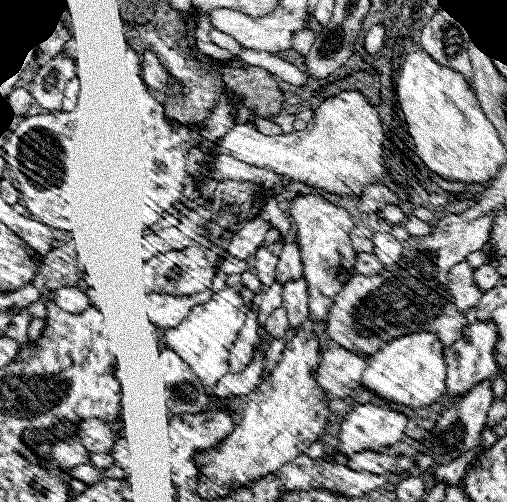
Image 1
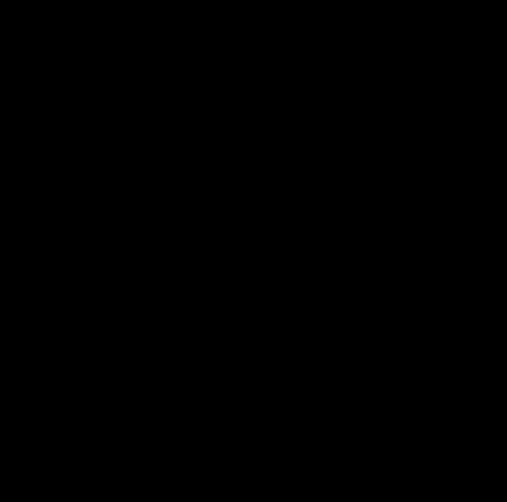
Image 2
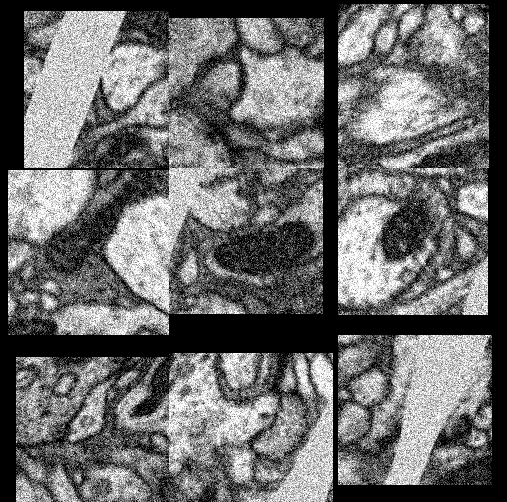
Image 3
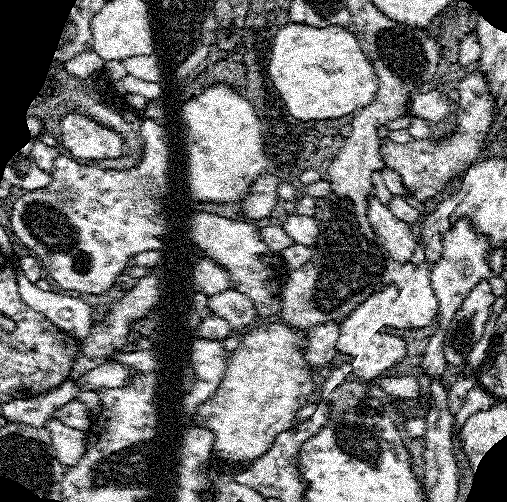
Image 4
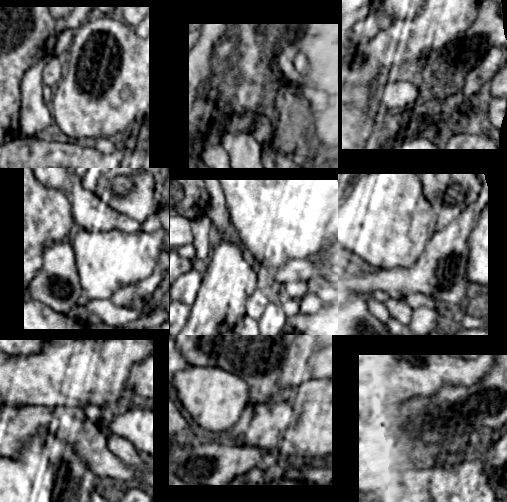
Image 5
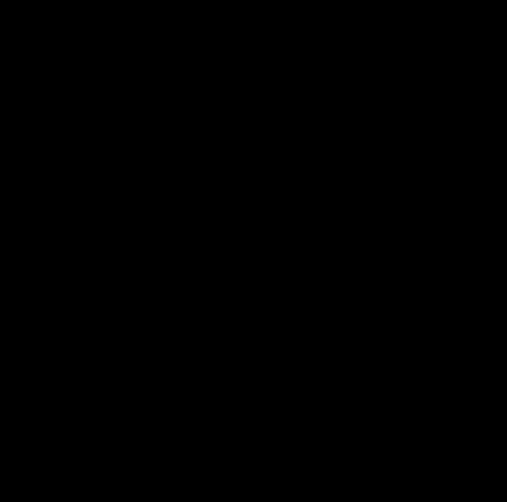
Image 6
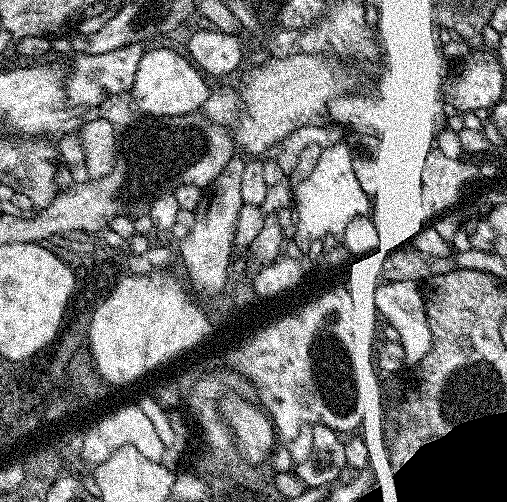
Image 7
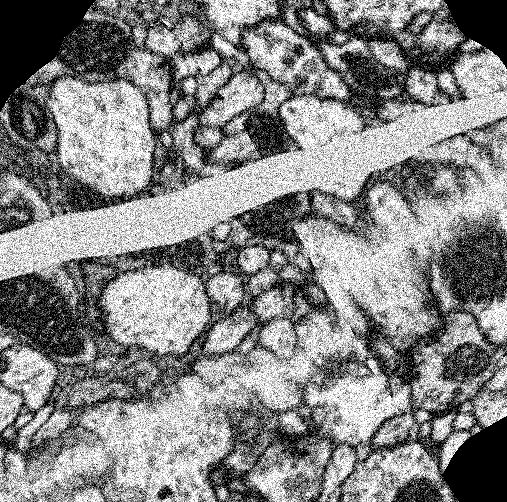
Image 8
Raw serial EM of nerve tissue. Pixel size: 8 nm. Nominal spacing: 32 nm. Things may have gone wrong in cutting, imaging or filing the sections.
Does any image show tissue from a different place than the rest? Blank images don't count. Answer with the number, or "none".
none

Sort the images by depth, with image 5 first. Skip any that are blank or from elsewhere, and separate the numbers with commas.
5, 1, 7, 4, 3, 8

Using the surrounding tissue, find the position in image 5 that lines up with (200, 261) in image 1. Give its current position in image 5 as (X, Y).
(147, 190)

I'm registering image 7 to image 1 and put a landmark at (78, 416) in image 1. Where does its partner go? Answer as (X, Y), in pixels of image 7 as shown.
(458, 165)

